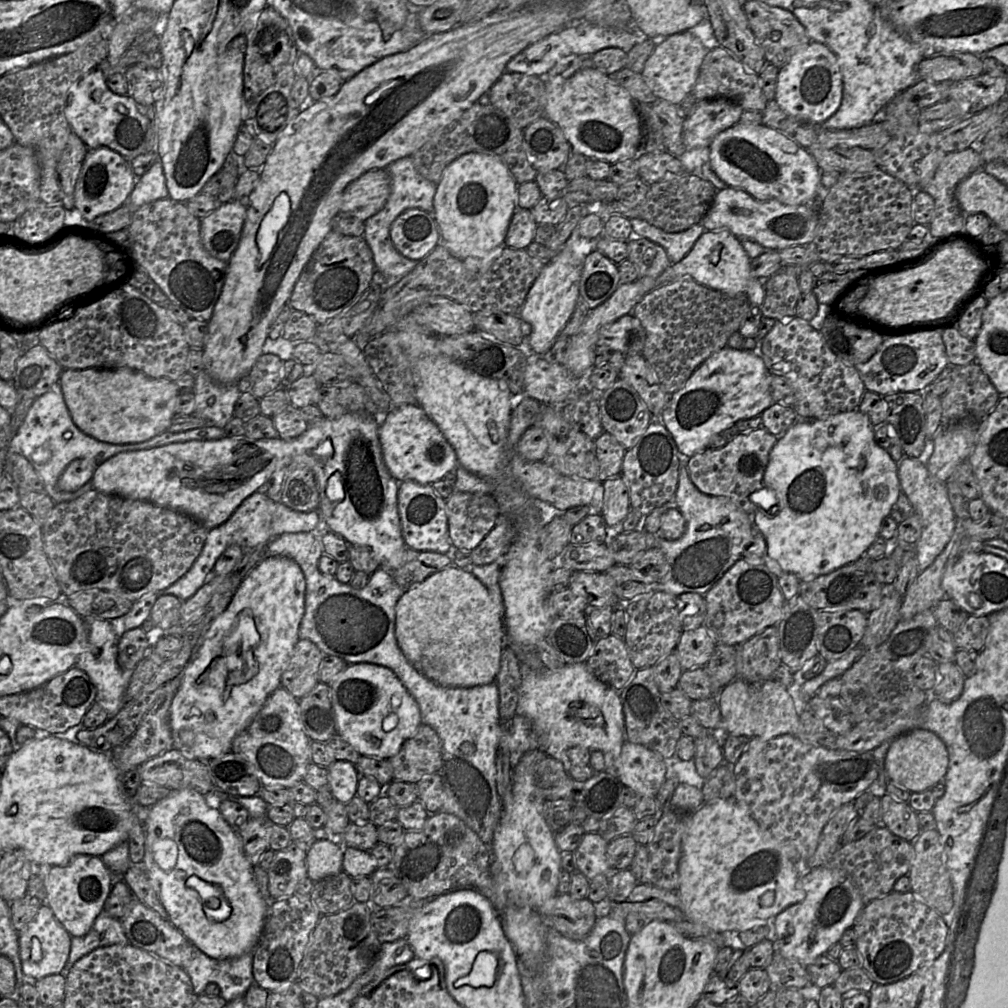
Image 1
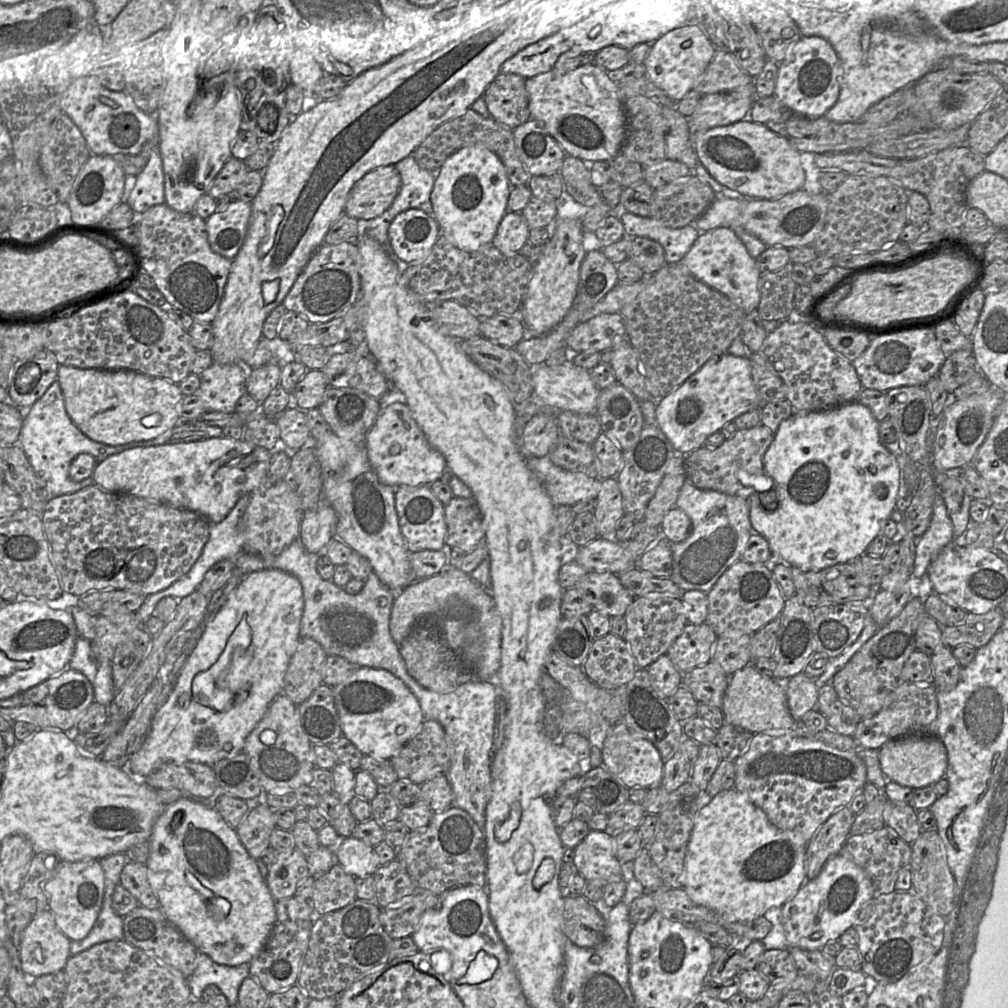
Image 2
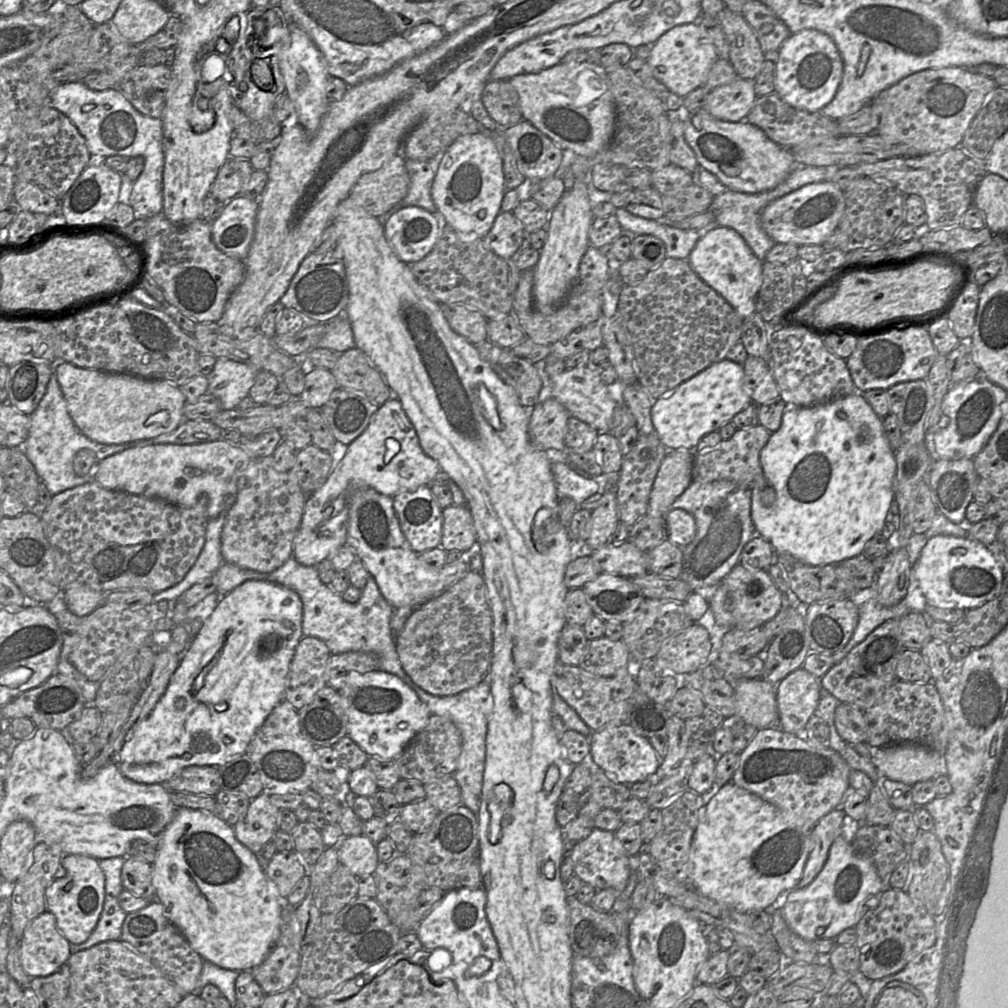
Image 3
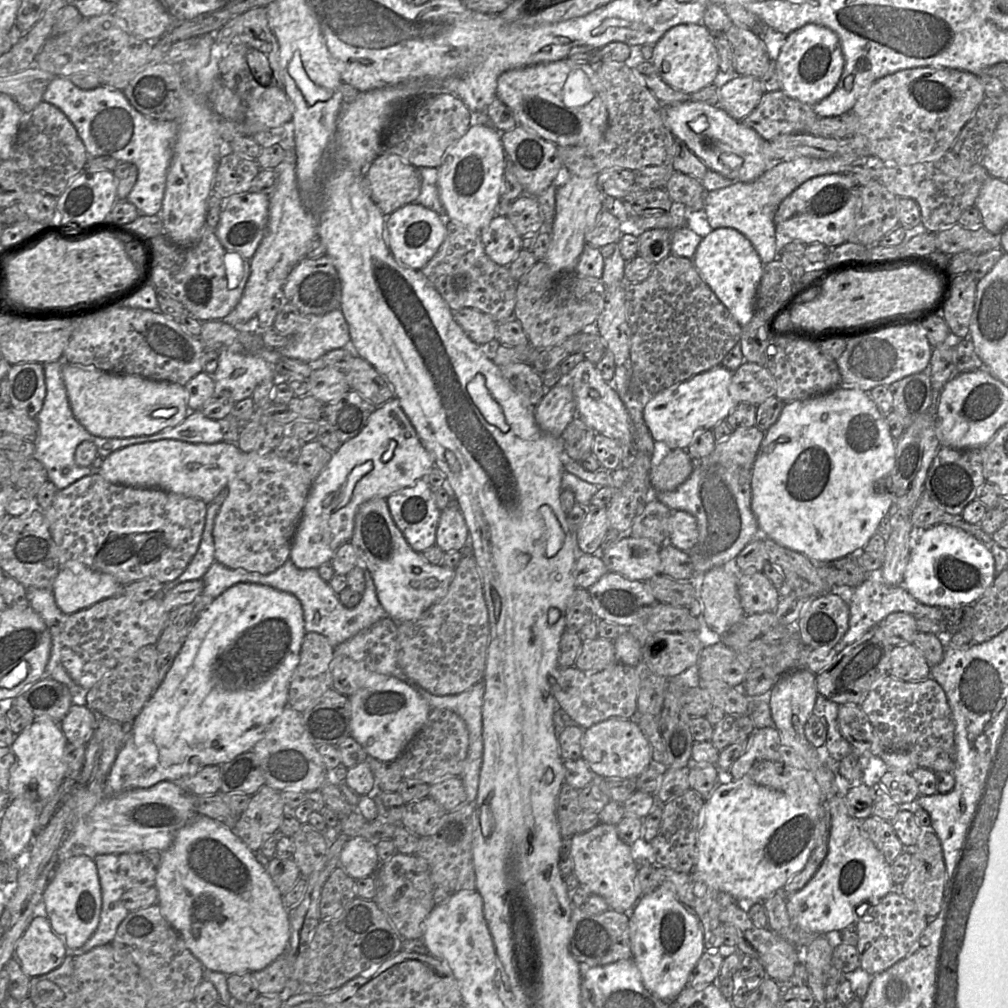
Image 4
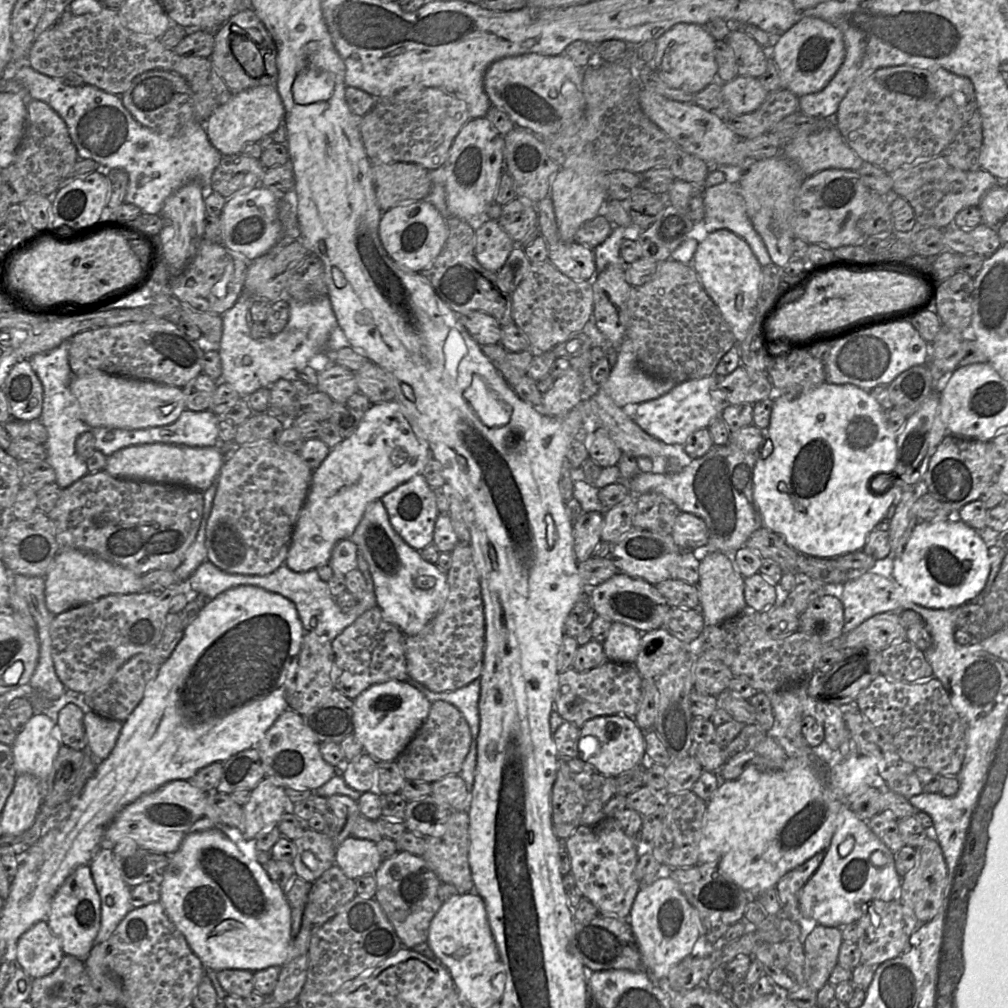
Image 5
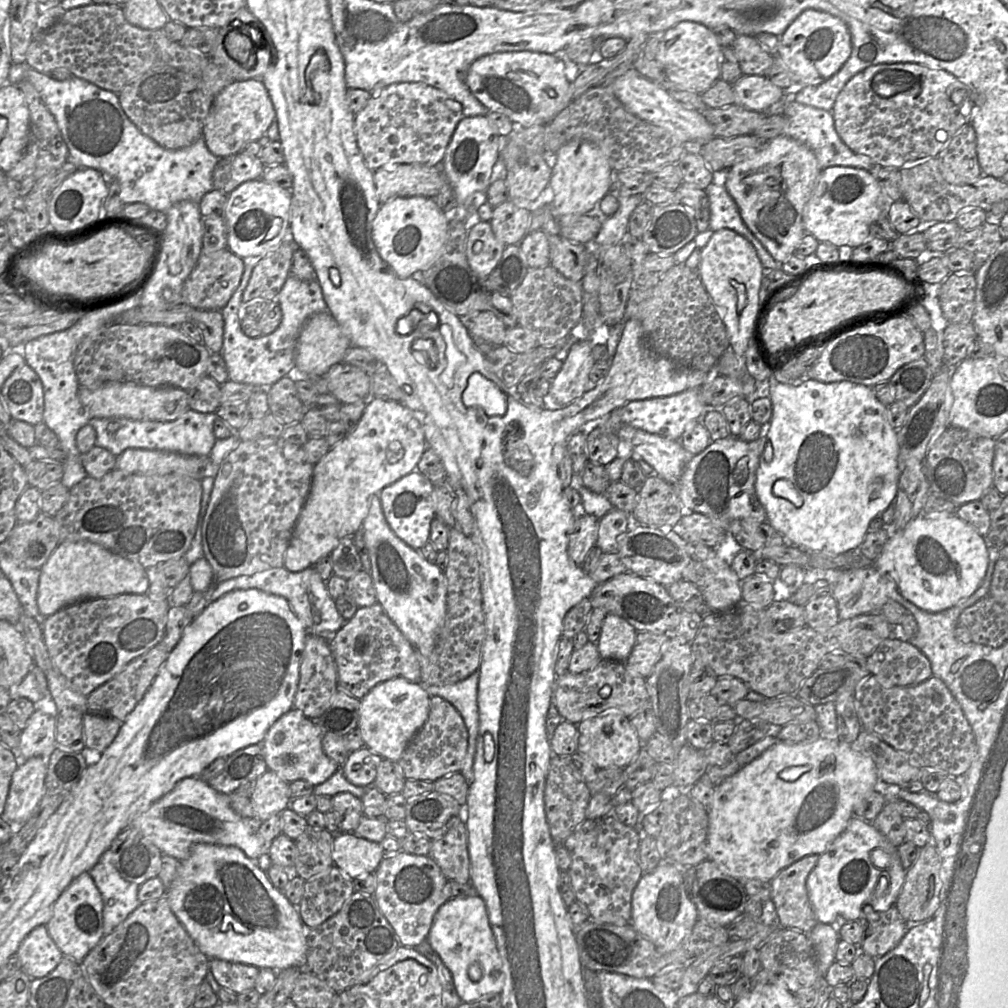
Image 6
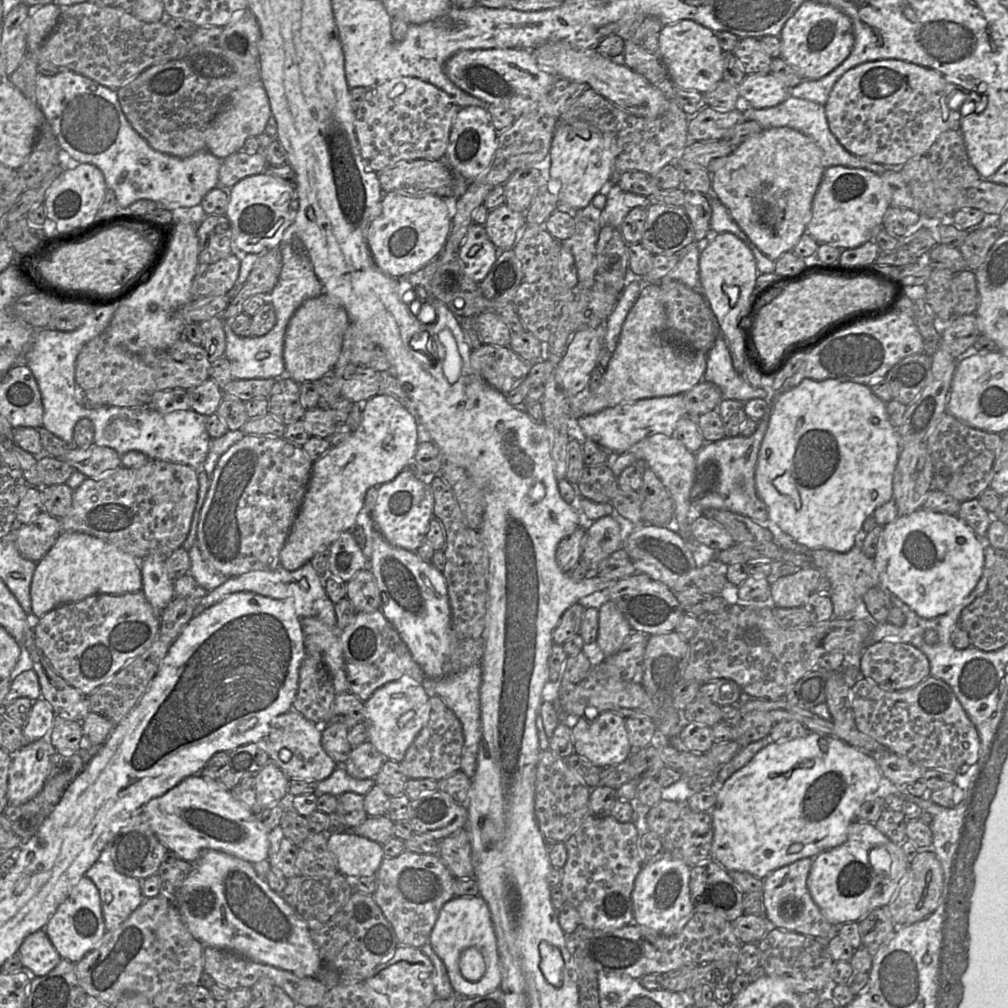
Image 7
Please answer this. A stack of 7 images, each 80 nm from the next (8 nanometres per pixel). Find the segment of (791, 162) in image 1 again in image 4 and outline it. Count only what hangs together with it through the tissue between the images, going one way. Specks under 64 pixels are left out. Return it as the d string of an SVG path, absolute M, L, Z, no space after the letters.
M689 100L679 104L665 105L664 111L672 134L682 140L709 170L715 171L733 182L743 183L754 182L769 170L769 160L762 153L765 140L752 128L731 118L719 106Z

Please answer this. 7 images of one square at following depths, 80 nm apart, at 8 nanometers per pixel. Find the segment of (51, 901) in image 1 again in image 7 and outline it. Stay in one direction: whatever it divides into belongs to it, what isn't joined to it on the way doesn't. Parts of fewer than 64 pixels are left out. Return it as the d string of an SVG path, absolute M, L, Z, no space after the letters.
M83 876L71 889L49 919L45 932L60 957L71 963L78 963L99 944L106 930L99 891L89 878Z

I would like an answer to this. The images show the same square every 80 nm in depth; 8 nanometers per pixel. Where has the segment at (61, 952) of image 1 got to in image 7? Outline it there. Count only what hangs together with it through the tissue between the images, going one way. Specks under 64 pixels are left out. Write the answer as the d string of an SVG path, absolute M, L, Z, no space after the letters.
M45 929L30 934L21 944L18 955L24 968L36 977L47 975L62 960Z

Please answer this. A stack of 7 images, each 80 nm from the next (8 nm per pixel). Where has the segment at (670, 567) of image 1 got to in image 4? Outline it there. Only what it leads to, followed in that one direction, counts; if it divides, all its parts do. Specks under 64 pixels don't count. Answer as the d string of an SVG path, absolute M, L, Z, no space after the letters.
M696 463L689 478L677 489L666 492L652 491L651 499L659 500L673 511L686 511L697 519L698 541L693 548L685 551L690 556L695 575L703 575L715 567L732 564L743 548L753 539L759 537L759 526L751 509L751 481L752 468Z

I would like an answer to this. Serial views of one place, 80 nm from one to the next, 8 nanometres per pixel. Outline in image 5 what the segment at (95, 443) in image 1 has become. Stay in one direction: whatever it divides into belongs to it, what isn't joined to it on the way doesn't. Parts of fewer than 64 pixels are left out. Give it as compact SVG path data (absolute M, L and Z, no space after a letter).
M66 340L51 351L36 354L29 359L43 386L43 407L39 420L48 432L45 460L55 470L55 482L62 490L89 473L86 461L76 454L75 442L80 434L91 432L84 421L79 402L70 389L73 375L68 360L69 344L70 340Z

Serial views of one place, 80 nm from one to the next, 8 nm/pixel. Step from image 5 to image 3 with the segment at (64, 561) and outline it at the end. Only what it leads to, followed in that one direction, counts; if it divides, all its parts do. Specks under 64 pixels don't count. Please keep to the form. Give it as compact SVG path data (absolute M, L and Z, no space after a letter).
M72 582L62 591L68 609L79 617L84 617L106 602L106 593L97 591L85 583Z

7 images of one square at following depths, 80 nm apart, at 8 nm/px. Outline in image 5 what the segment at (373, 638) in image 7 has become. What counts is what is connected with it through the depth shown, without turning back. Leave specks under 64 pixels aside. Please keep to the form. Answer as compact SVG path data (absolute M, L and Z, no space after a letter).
M376 606L358 617L332 642L334 664L331 679L334 689L354 700L370 686L395 679L408 681L405 635L389 622Z

